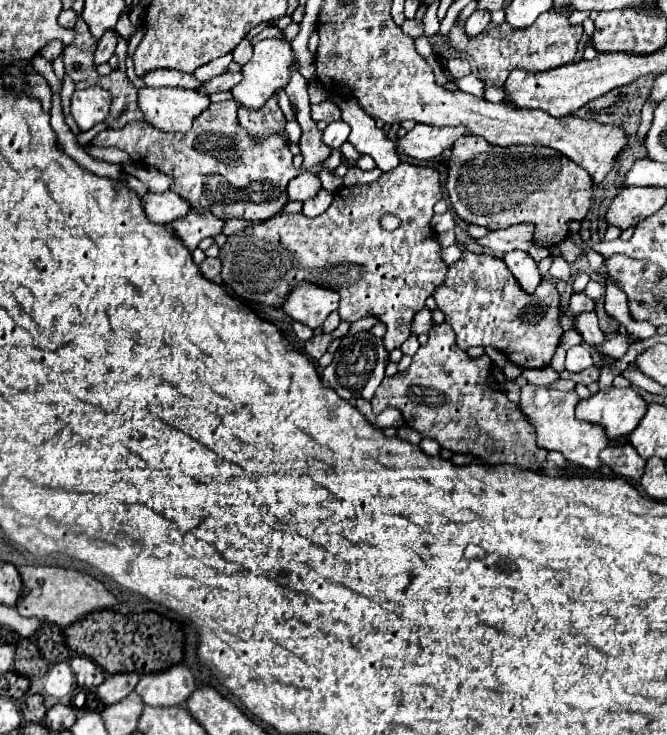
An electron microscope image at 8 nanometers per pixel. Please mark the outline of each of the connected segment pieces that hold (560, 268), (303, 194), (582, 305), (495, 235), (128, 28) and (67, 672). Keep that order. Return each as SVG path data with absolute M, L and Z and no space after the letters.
M551 255L553 257L553 265L549 269L549 275L553 281L557 283L569 283L571 275L569 275L569 263L561 257L561 255Z
M301 173L289 181L287 195L289 195L289 201L307 201L315 197L319 189L321 189L321 181L315 173Z
M573 293L569 307L571 307L571 313L573 313L573 315L579 315L579 313L591 311L591 309L595 307L595 303L593 303L593 299L589 299L585 293Z
M521 223L521 227L489 231L489 235L479 239L479 245L485 245L497 253L505 253L513 249L527 251L533 245L533 227L529 227L529 223Z
M123 13L115 25L115 31L121 35L121 37L131 37L135 33L135 27L129 23L129 17Z
M67 661L49 665L49 671L45 675L45 691L57 699L65 697L67 693L71 693L71 689L75 689L75 675L69 667Z

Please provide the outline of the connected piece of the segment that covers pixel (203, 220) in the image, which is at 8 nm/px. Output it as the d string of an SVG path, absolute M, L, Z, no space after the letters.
M191 209L187 217L175 221L171 227L177 233L177 237L183 239L183 243L189 247L189 251L195 251L201 239L221 235L223 225L225 225L225 221L217 219L211 211Z

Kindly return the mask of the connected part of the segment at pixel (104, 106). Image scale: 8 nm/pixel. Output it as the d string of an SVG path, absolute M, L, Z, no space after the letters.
M87 87L75 91L71 97L71 113L81 131L89 131L93 125L103 123L109 115L111 93L101 87Z

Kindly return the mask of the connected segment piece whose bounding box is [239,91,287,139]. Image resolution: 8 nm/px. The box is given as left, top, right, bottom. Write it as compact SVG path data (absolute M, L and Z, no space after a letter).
M275 91L275 95L257 111L247 109L247 107L239 107L239 125L249 133L251 139L265 139L273 133L277 135L285 135L285 115L277 103L279 99L279 91Z

